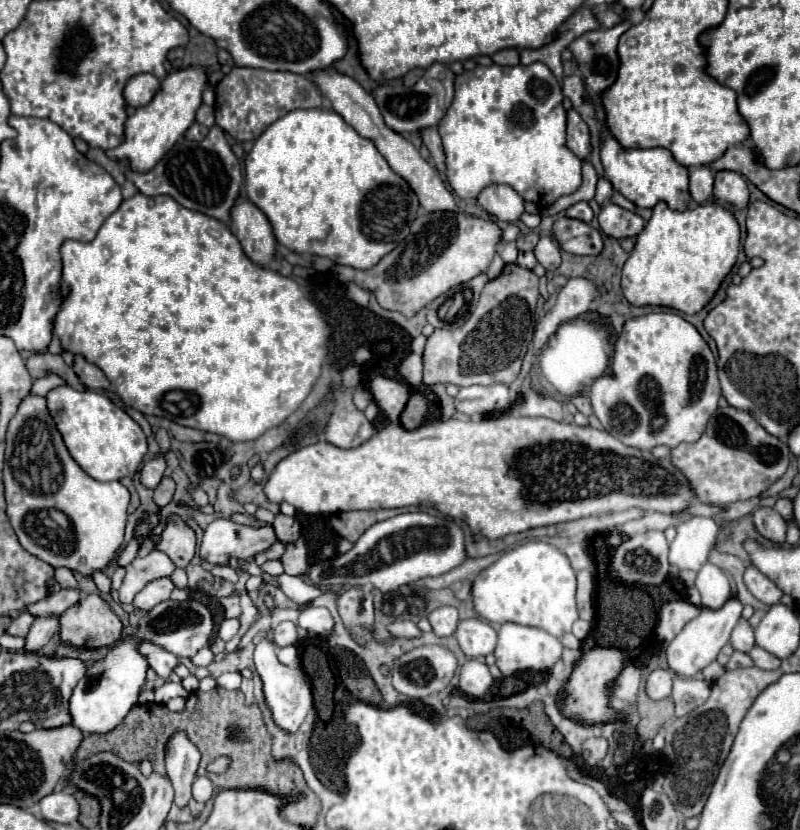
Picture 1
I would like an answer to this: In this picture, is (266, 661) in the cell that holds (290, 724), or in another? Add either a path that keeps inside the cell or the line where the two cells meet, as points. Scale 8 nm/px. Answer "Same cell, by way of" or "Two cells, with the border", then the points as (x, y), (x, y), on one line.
Same cell, by way of (272, 693)

